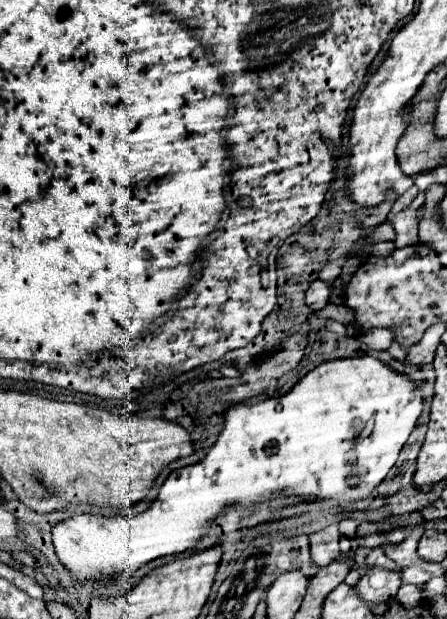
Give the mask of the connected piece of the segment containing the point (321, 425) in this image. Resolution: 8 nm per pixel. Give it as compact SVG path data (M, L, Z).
M364 354L322 362L280 398L266 398L256 404L240 402L226 408L224 428L206 456L196 464L172 470L148 510L130 518L74 514L54 524L52 538L58 560L80 582L108 578L118 572L136 572L144 566L144 556L172 556L194 548L198 538L206 534L204 526L208 526L226 504L256 504L280 490L296 492L302 500L338 498L340 502L352 502L366 498L394 466L422 408L424 398L416 382L374 356Z

